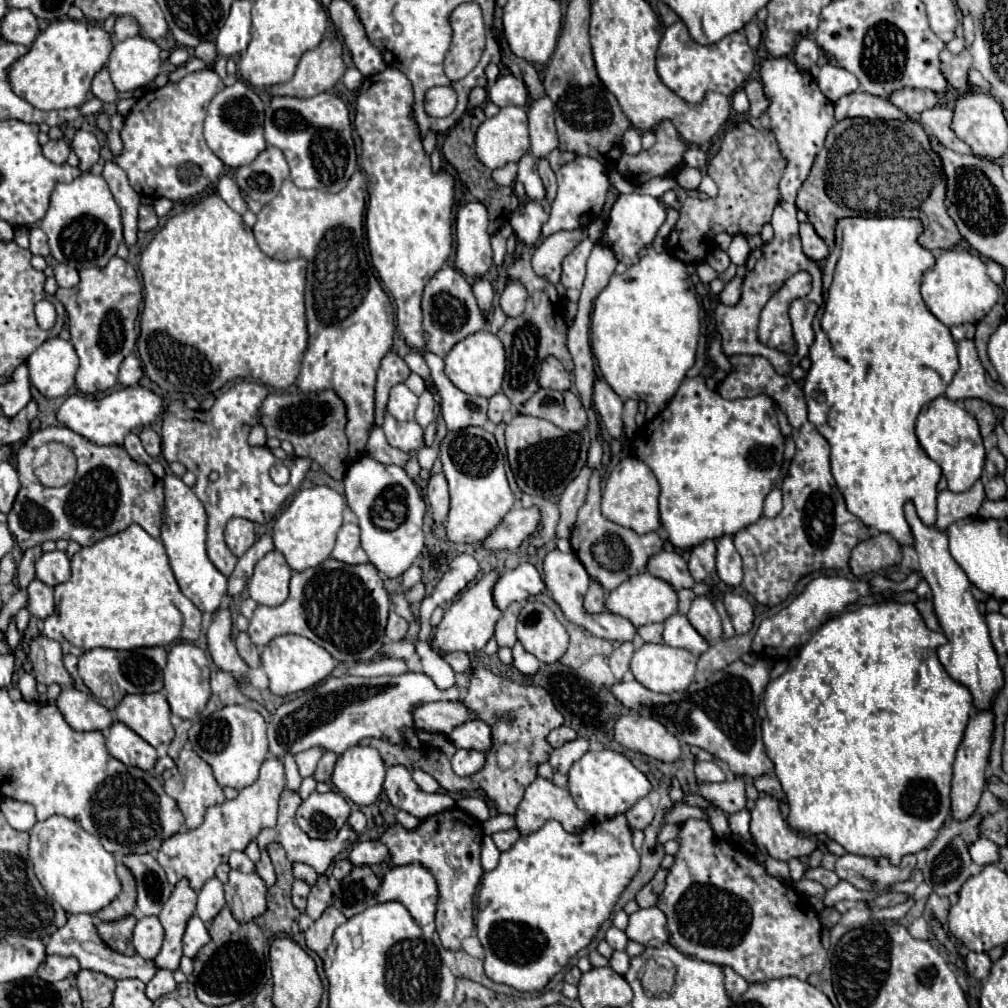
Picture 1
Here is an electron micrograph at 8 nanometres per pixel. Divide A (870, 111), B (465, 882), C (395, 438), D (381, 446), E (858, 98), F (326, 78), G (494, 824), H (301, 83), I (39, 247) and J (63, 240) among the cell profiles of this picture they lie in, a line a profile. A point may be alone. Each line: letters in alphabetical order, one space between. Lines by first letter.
A E
B
C
D
F H
G
I
J

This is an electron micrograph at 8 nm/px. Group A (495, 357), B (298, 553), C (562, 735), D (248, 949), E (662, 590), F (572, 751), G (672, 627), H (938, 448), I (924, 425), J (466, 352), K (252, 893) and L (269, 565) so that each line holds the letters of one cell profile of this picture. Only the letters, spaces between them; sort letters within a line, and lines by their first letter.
A J
B
C
D
E
F
G
H I
K
L

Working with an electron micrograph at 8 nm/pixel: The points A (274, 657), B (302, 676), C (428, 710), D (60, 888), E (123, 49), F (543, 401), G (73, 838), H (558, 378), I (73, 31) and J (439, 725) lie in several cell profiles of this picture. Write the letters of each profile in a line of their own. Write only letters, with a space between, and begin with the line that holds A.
A B
C J
D G
E
F
H
I

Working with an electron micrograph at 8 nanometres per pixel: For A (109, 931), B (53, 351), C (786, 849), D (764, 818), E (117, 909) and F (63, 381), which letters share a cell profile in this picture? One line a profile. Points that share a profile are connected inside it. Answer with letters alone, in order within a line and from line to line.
A
B F
C D
E

